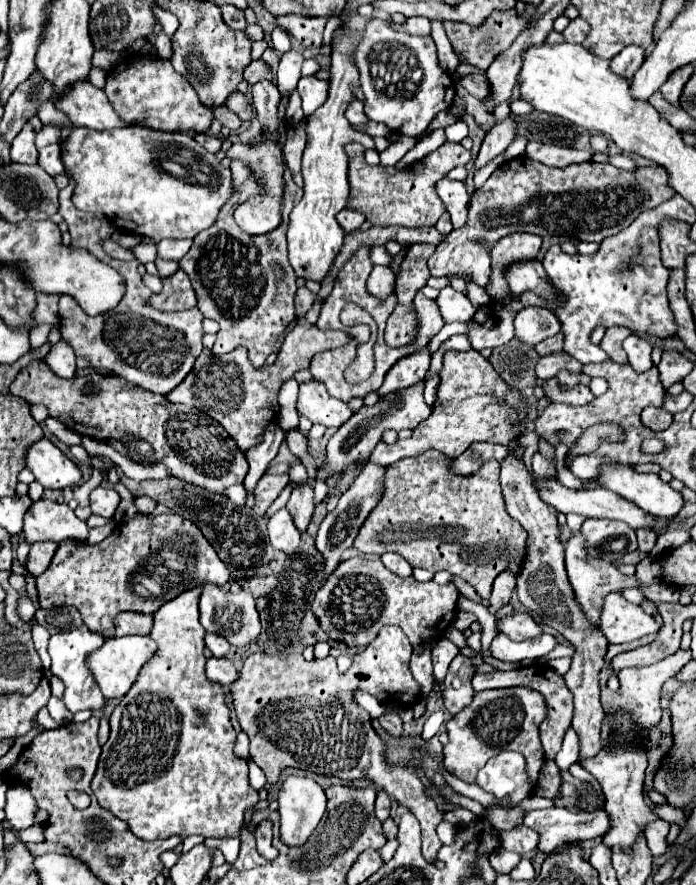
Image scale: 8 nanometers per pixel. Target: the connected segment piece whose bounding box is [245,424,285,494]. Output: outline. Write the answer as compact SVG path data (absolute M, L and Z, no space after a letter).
M273 424L273 426L269 426L269 430L265 430L265 438L263 438L261 446L253 446L253 450L249 450L249 454L247 454L249 472L247 472L247 478L245 478L245 490L249 494L253 494L257 482L265 474L269 462L277 456L277 450L279 450L283 440L285 440L283 432L279 430L277 424Z

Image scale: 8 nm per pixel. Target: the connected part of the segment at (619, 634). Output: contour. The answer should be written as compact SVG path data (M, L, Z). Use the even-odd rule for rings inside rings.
M619 592L607 594L601 614L601 632L609 644L631 642L659 632L659 628L655 618L645 614L639 604L627 602Z

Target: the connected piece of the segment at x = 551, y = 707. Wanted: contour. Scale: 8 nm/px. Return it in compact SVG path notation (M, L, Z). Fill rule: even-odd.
M529 664L525 668L517 668L517 670L511 670L511 672L487 672L487 674L477 672L475 678L473 678L475 692L487 690L487 688L511 688L511 686L525 686L525 688L537 690L543 696L547 696L547 716L539 724L539 738L541 738L541 744L543 744L543 750L545 750L545 758L553 760L557 756L557 752L561 750L563 736L569 730L571 718L573 718L573 694L569 694L569 688L565 686L563 676L559 676L551 666Z

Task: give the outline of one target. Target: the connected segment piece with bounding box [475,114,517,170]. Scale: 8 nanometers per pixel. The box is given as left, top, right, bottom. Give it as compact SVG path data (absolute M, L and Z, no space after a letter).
M509 114L503 122L495 124L485 140L483 140L483 146L479 150L479 156L475 158L475 170L479 170L485 162L489 162L491 158L495 158L497 154L501 154L503 150L507 150L507 146L513 142L515 138L515 132L517 132L517 124L515 124L515 114Z

